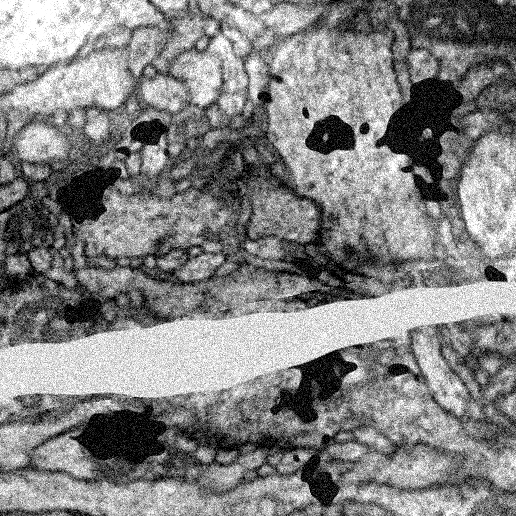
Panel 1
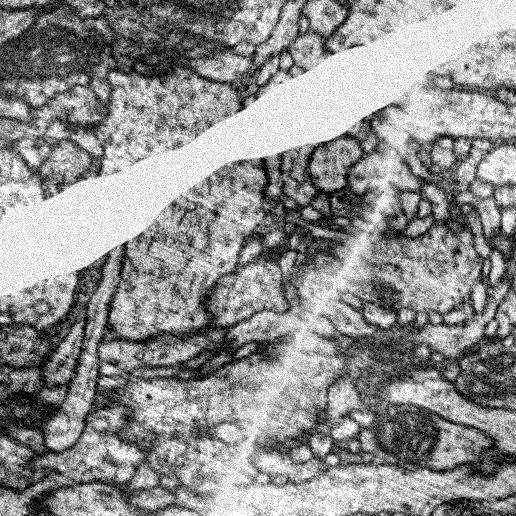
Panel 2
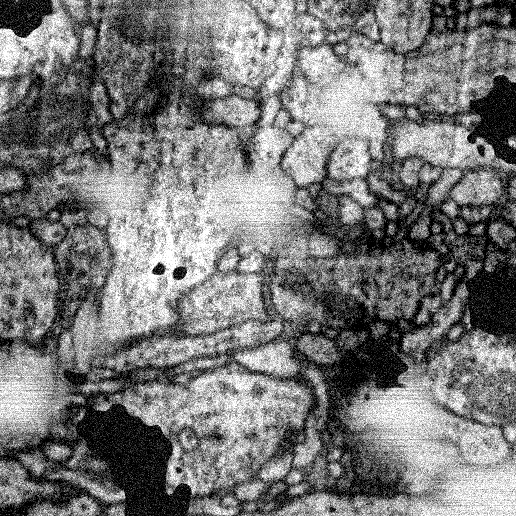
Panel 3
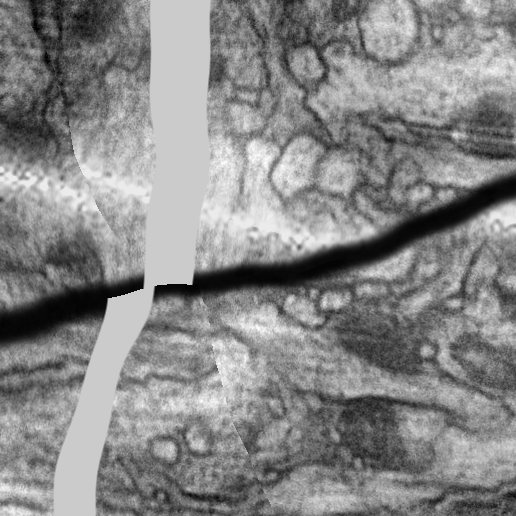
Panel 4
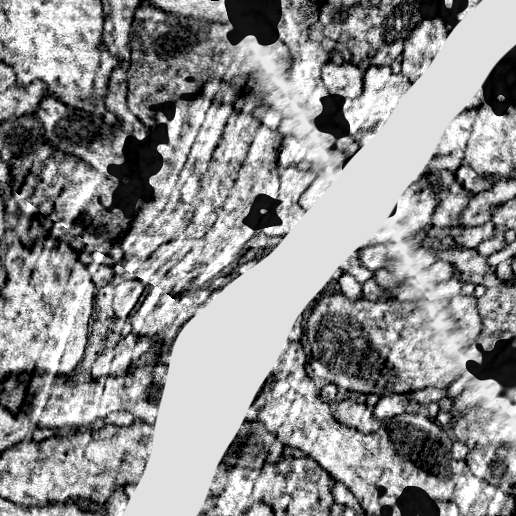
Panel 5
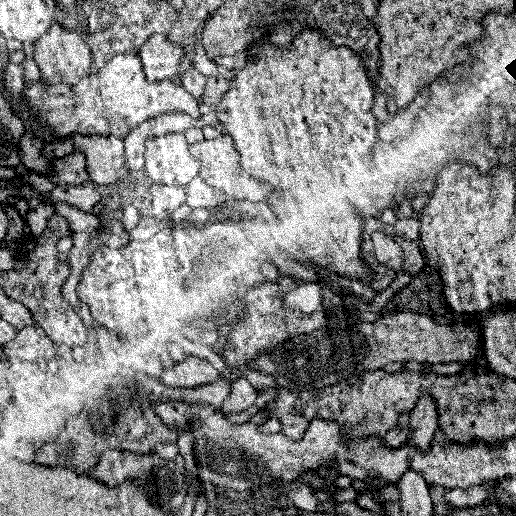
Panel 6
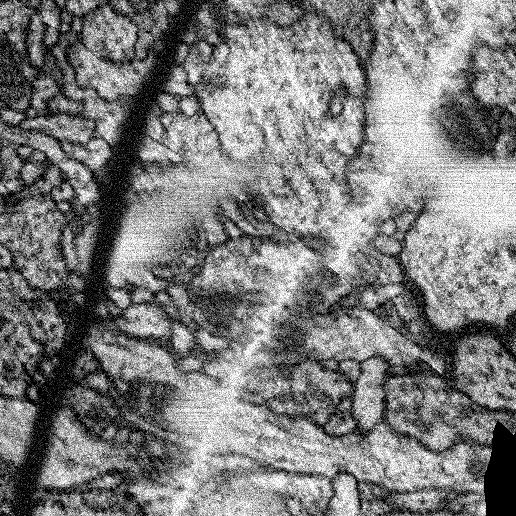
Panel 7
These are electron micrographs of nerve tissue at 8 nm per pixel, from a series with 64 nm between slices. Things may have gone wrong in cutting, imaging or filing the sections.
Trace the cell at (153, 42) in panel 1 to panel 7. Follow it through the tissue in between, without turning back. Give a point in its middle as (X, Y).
(71, 128)

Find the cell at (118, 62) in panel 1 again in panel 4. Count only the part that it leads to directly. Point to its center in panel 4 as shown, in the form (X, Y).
(448, 165)

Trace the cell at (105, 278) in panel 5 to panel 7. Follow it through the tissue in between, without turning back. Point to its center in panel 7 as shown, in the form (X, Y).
(387, 245)

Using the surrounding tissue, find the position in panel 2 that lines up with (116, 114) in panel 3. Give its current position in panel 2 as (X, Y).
(123, 61)

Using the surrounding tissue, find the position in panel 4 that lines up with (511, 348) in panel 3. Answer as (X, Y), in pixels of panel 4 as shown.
(515, 322)

